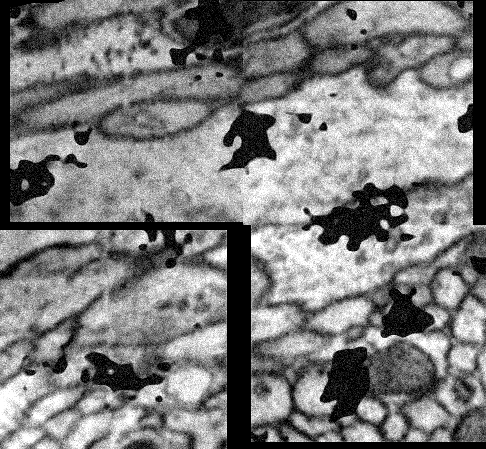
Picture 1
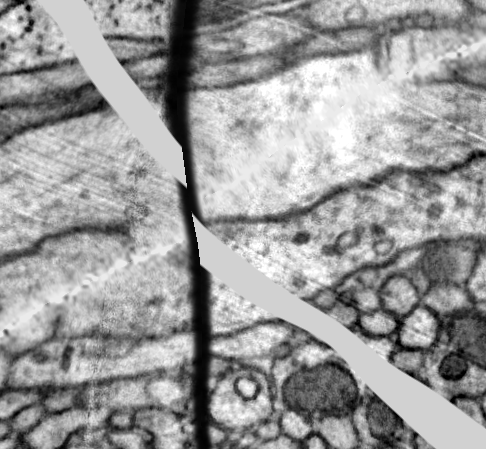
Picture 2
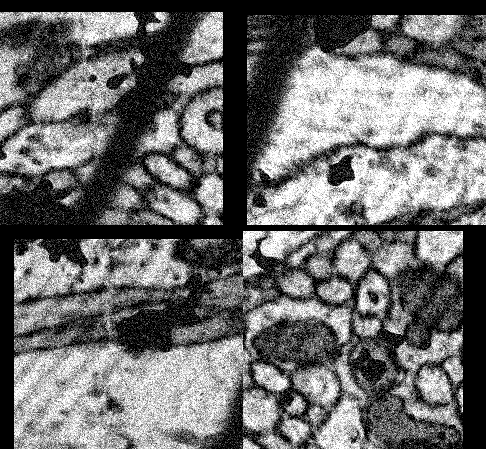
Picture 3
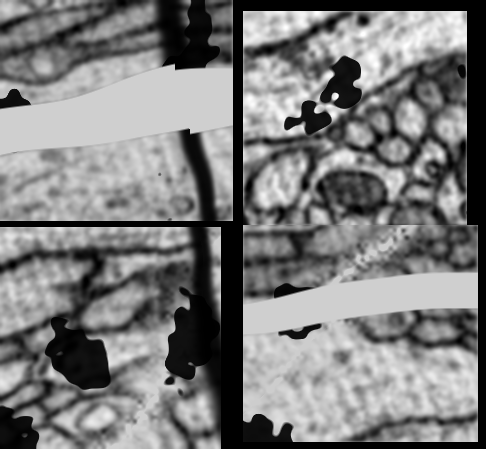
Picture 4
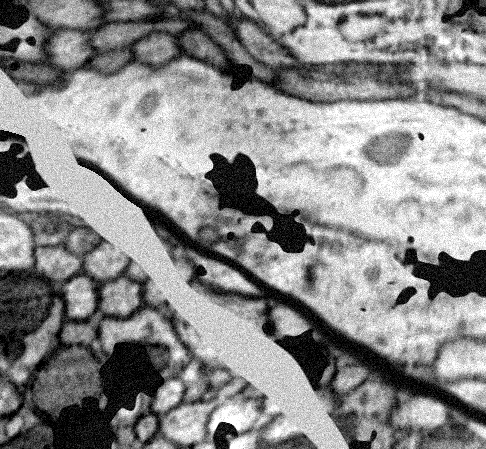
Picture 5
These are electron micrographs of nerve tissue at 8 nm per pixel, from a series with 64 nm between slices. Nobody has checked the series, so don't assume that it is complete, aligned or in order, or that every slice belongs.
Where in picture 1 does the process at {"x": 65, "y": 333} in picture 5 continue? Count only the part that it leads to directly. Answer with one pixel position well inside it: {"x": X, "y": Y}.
{"x": 461, "y": 358}

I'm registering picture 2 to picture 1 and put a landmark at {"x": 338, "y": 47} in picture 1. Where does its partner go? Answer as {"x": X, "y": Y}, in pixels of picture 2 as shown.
{"x": 358, "y": 25}

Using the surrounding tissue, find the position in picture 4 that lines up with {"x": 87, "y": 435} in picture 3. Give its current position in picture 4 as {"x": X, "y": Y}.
{"x": 160, "y": 199}

